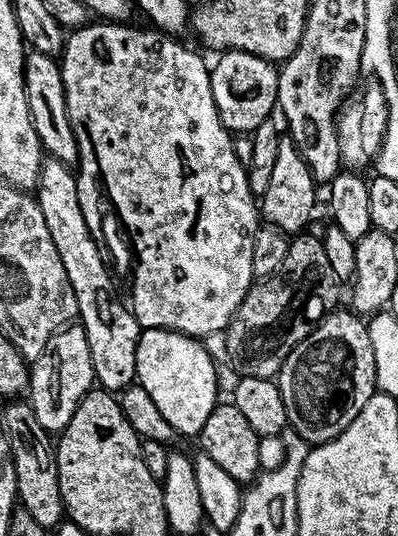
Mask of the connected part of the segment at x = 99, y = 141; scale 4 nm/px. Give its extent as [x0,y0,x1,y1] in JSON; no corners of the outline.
[59,22,259,338]

